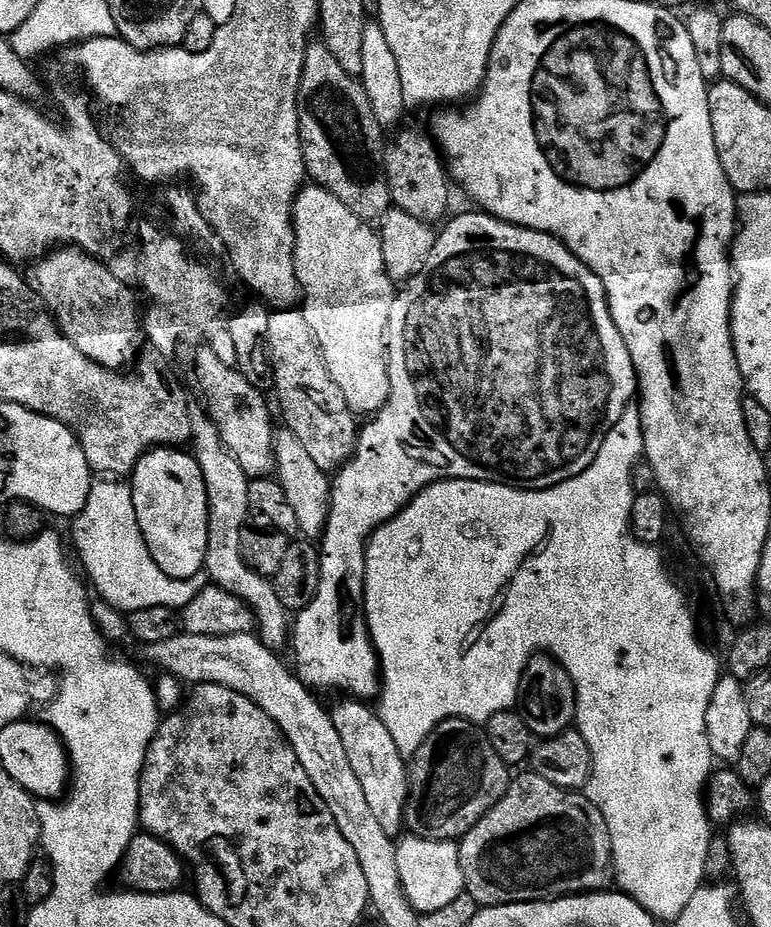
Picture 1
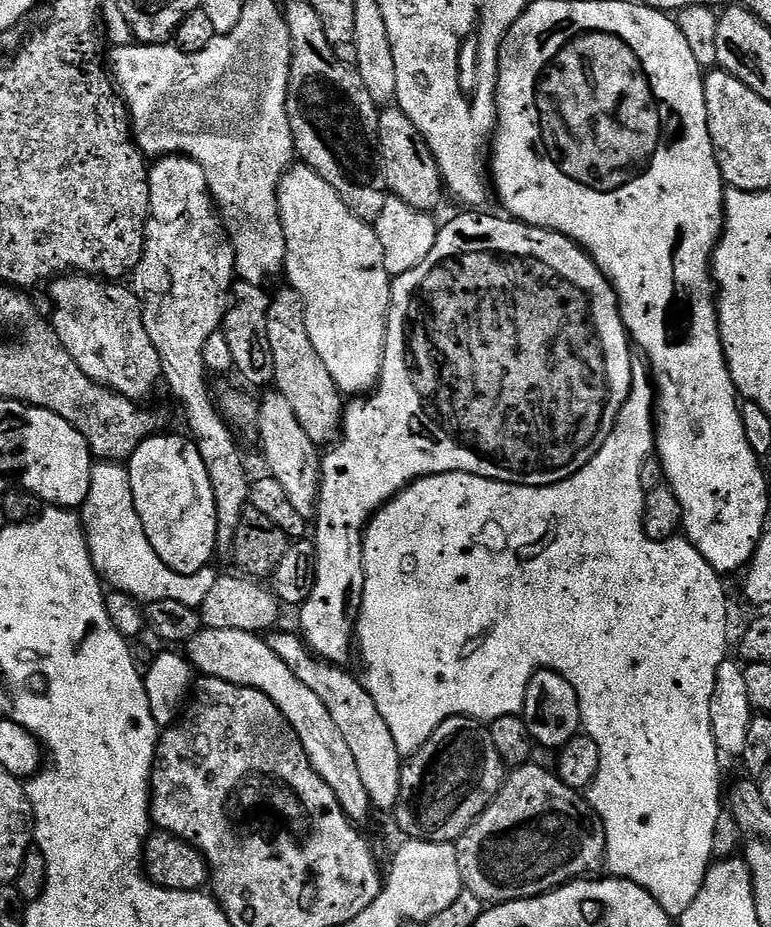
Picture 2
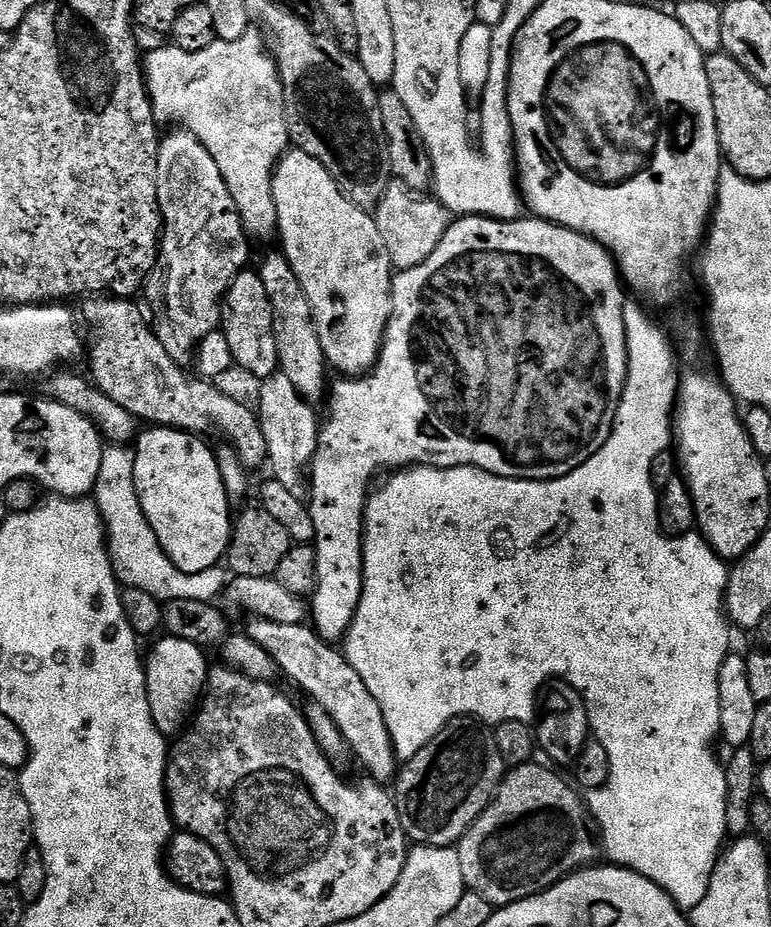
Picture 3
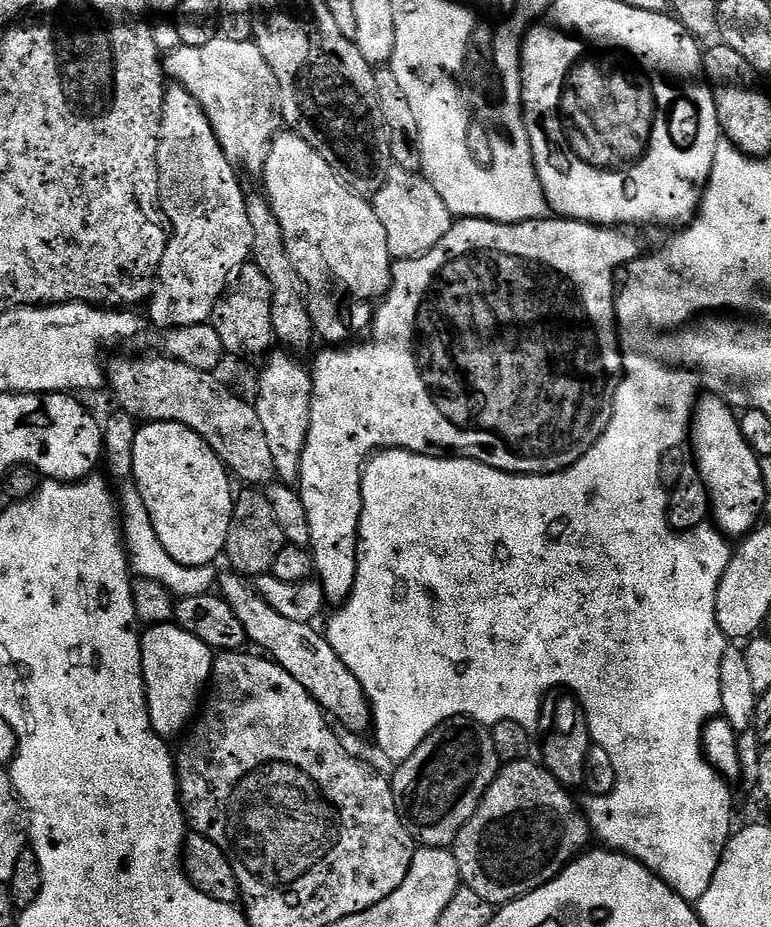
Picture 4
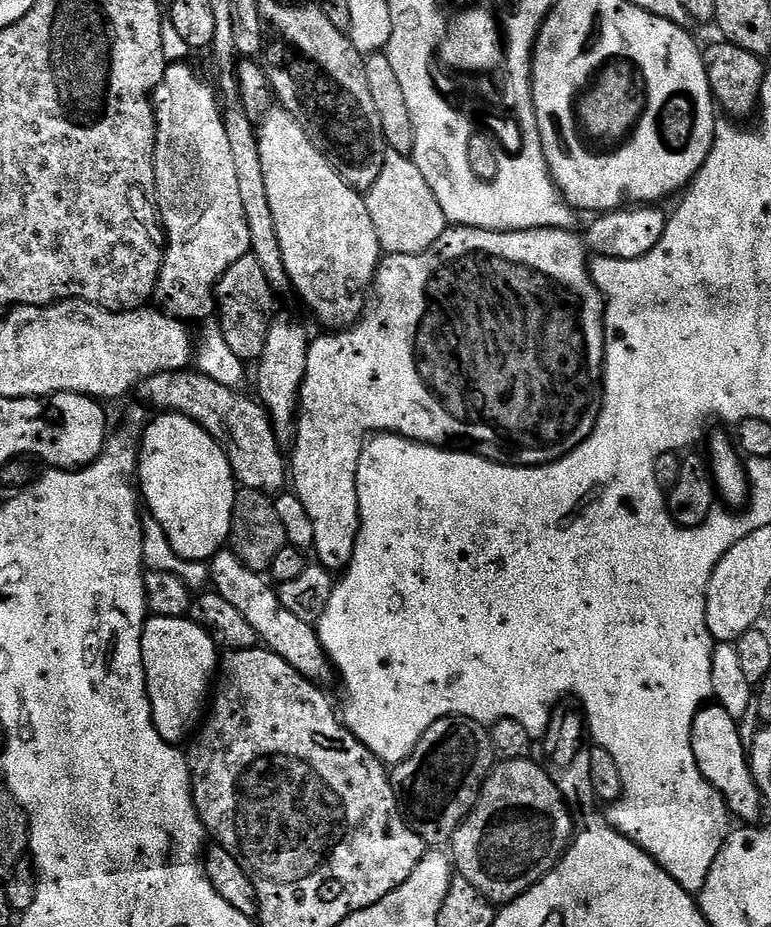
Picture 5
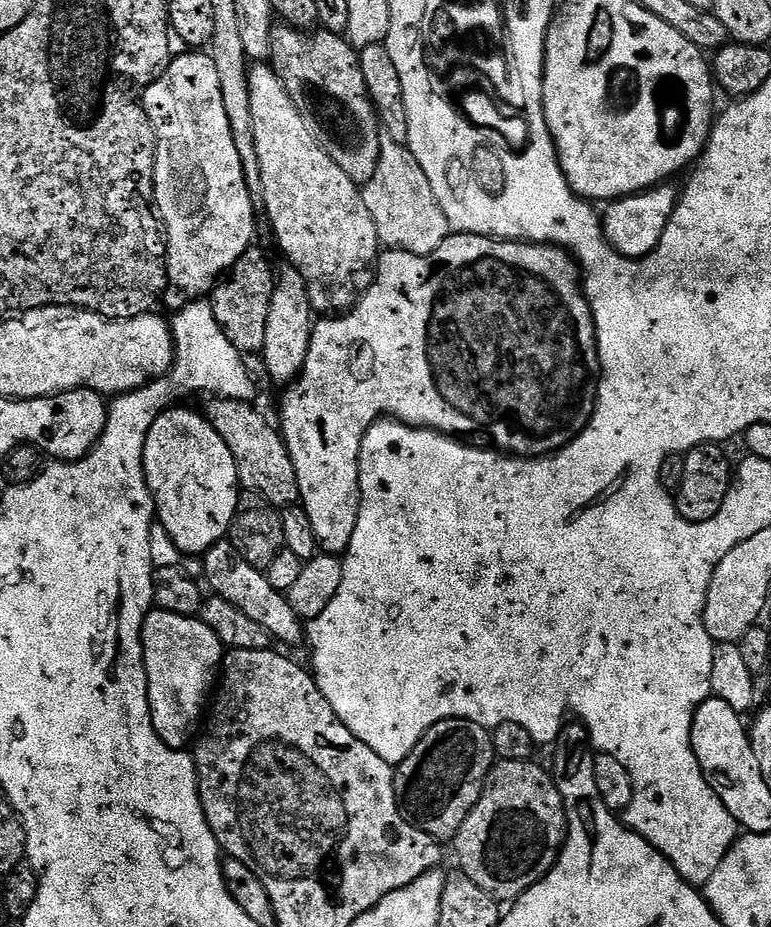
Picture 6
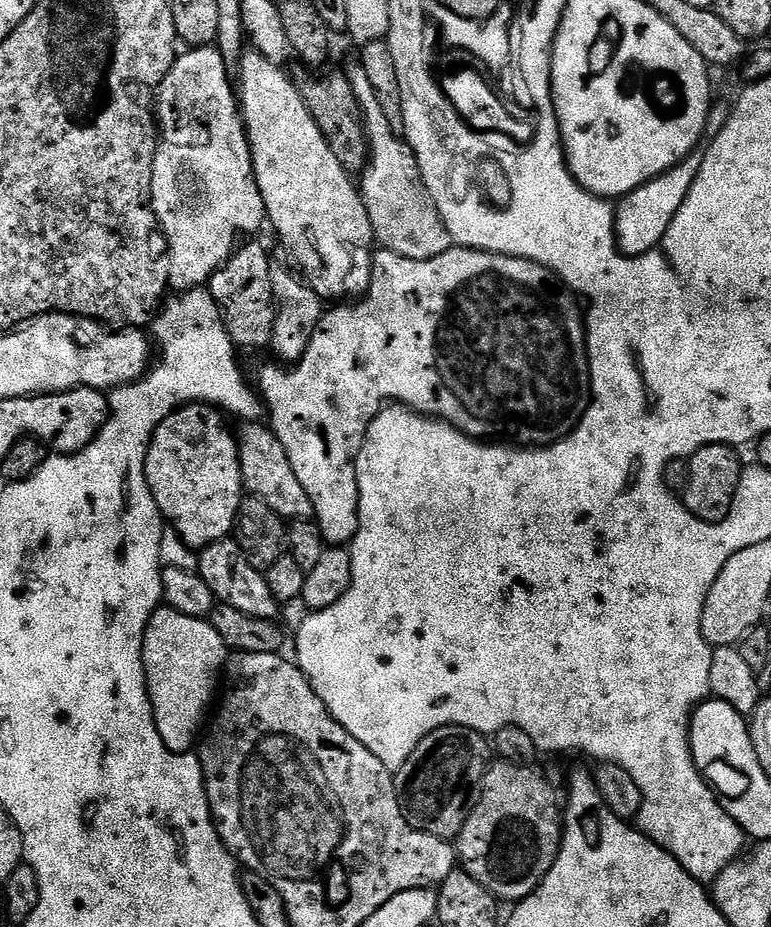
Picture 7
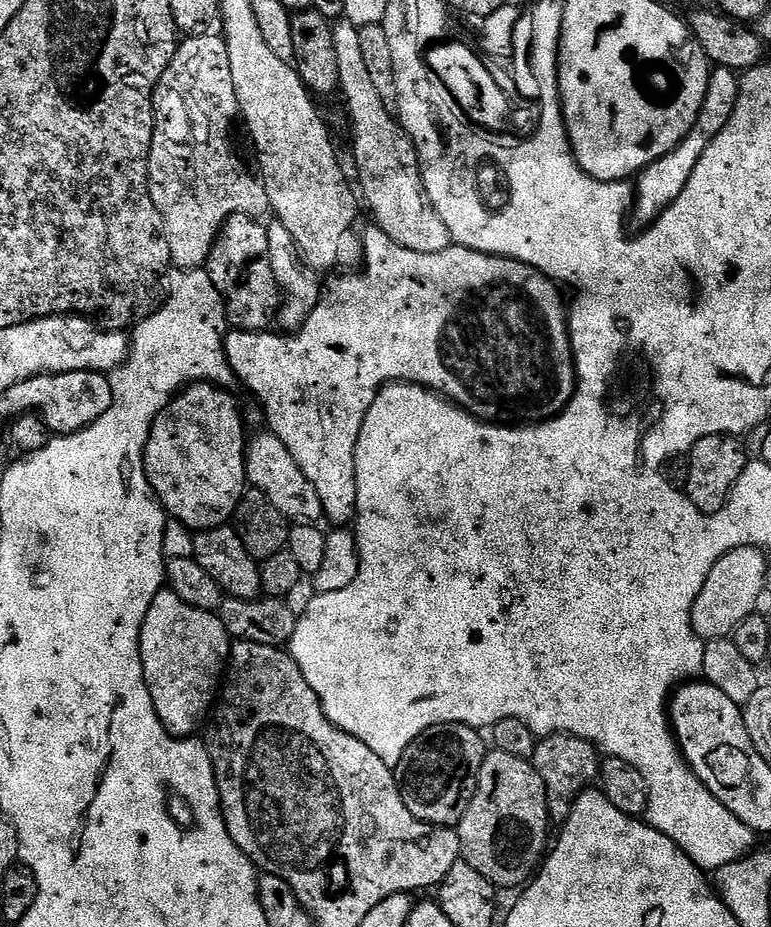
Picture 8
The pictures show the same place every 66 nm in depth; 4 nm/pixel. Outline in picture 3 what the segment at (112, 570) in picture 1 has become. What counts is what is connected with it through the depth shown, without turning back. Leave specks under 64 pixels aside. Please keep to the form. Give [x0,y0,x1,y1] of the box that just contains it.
[94,442,226,602]

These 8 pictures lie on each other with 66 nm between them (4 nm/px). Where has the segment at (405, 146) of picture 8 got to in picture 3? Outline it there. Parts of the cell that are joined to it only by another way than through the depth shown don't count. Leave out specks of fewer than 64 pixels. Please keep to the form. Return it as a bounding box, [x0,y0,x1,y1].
[374,182,450,270]

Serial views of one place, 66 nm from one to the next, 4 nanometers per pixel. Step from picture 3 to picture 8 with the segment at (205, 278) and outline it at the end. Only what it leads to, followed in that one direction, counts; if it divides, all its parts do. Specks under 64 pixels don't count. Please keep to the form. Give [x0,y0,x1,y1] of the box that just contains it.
[148,35,270,270]

